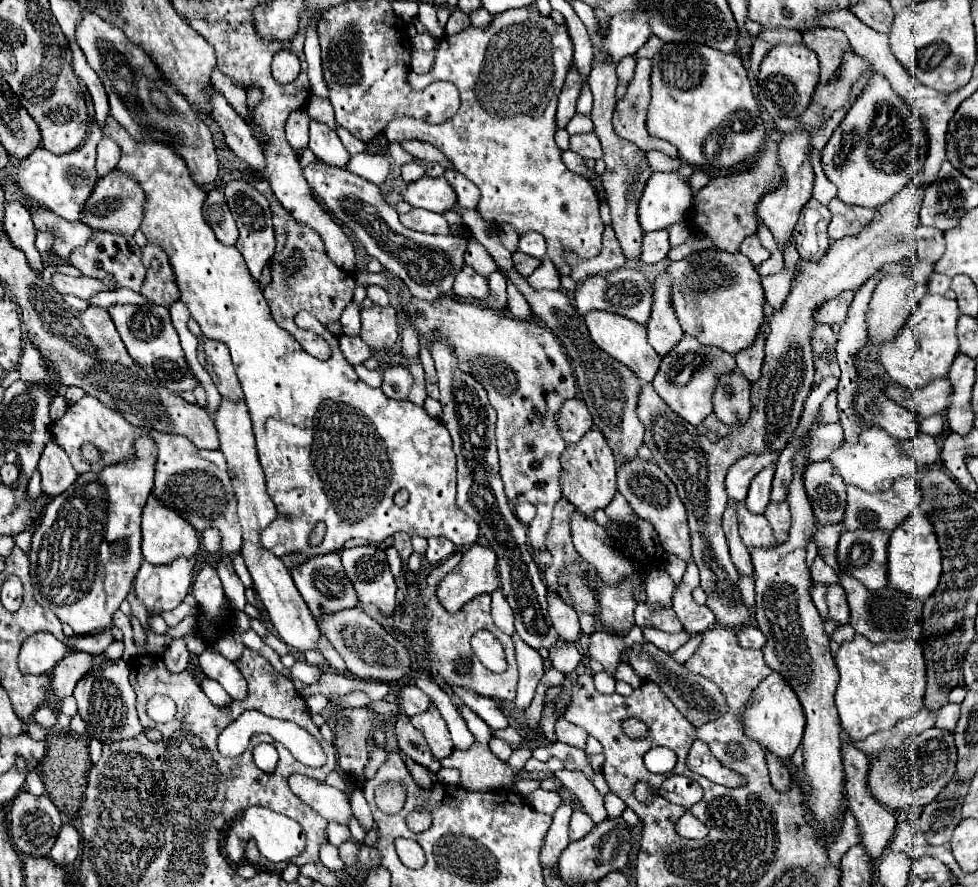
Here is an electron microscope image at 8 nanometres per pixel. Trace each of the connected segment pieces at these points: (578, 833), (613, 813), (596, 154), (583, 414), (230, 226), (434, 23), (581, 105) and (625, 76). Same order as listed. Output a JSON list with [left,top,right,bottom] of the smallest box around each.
[[569,810,595,840],[605,792,625,818],[571,132,603,160],[555,398,593,444],[203,190,239,244],[419,4,445,38],[577,84,593,116],[616,57,635,82]]

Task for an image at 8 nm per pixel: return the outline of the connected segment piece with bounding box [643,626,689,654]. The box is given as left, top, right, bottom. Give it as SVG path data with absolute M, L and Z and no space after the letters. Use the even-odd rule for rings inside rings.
M645 626L643 628L643 634L645 634L645 640L655 644L659 650L663 652L675 652L677 648L681 648L687 640L689 640L689 634L687 632L679 632L679 634L667 634L663 630L657 630L657 628L651 628L651 626Z

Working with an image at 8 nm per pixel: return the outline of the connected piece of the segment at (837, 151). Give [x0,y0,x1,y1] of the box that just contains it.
[821,72,929,208]

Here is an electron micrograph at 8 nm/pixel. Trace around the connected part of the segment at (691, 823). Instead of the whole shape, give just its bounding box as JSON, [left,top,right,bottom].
[675,814,707,838]

